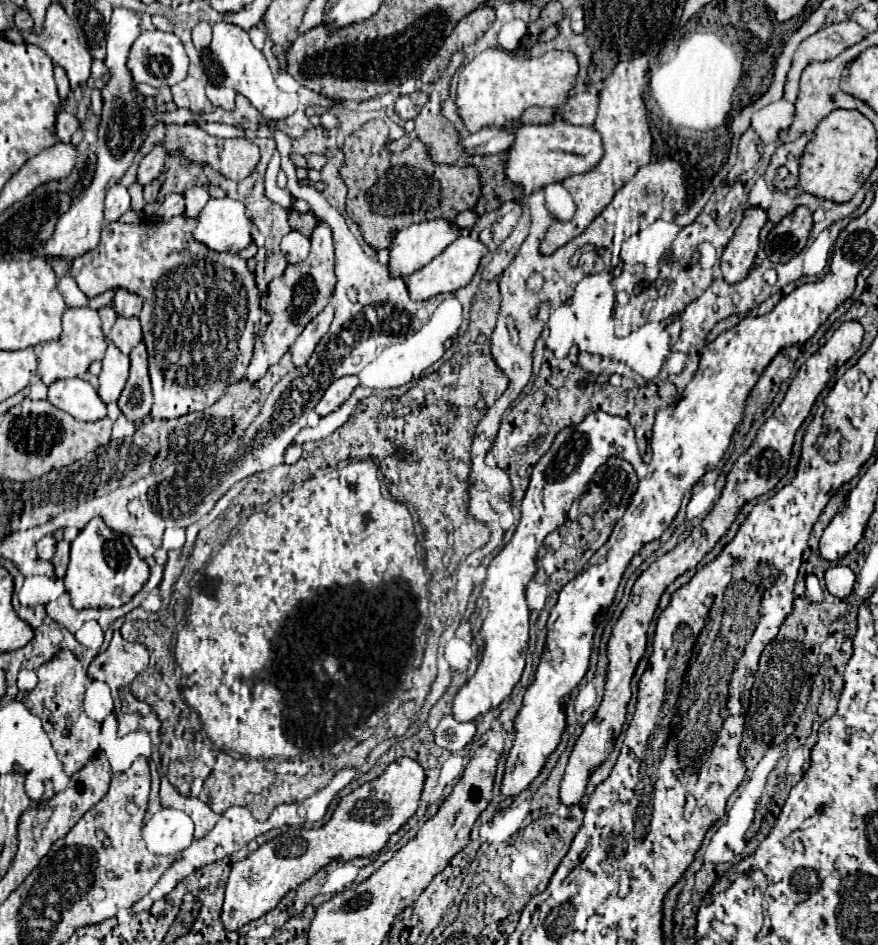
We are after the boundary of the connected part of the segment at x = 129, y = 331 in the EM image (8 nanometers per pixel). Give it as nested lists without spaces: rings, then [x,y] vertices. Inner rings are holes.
[[[116,317],[116,323],[110,331],[110,341],[122,351],[122,353],[130,353],[142,337],[142,329],[140,329],[140,321],[138,317]]]

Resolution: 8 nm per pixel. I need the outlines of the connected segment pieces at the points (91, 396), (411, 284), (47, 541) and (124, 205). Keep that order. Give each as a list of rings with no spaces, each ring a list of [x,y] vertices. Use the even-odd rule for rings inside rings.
[[[80,377],[54,381],[48,389],[48,401],[78,421],[96,421],[106,417],[106,405],[100,401],[96,387]]]
[[[470,235],[458,237],[452,245],[448,245],[428,265],[424,265],[422,269],[418,269],[418,271],[414,271],[410,275],[410,279],[406,283],[408,285],[408,291],[410,291],[410,297],[414,301],[426,301],[426,299],[436,297],[440,293],[454,293],[460,287],[466,287],[472,281],[472,277],[474,277],[474,273],[478,269],[478,263],[480,263],[480,259],[486,253],[488,253],[488,249],[486,249],[486,245],[480,239],[472,239]]]
[[[44,535],[38,541],[36,547],[38,547],[38,557],[40,559],[52,559],[54,551],[56,551],[56,539],[54,539],[54,535]]]
[[[114,185],[106,193],[106,207],[104,207],[106,221],[118,221],[128,209],[130,209],[128,189],[124,185]]]

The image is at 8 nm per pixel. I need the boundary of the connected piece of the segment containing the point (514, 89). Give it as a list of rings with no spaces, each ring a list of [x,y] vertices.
[[[502,45],[500,51],[486,49],[462,67],[456,105],[470,133],[476,133],[488,125],[512,129],[514,119],[518,119],[518,115],[532,105],[560,107],[566,101],[566,93],[576,83],[578,61],[570,51],[550,51],[538,59],[526,61],[512,59],[510,53],[512,51],[502,49]]]

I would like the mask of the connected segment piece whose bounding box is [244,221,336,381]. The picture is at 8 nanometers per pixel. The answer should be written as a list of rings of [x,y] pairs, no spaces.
[[[324,221],[314,229],[312,233],[312,249],[308,257],[302,263],[288,265],[284,273],[276,279],[272,279],[262,291],[264,299],[264,309],[270,313],[270,323],[264,327],[260,337],[256,337],[254,345],[254,355],[248,365],[248,371],[244,379],[248,381],[258,381],[264,377],[270,365],[278,363],[280,357],[290,349],[290,345],[296,341],[296,337],[304,331],[304,327],[328,305],[328,297],[332,295],[336,285],[336,275],[334,275],[334,243],[332,243],[332,233]]]

